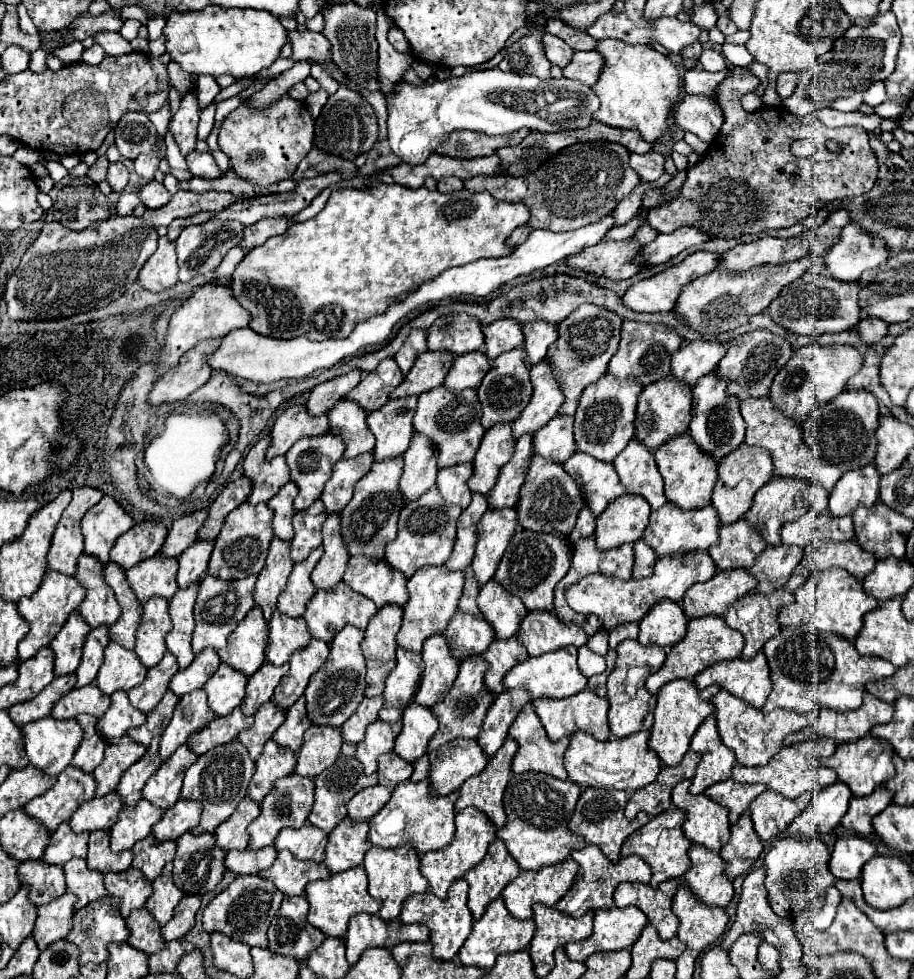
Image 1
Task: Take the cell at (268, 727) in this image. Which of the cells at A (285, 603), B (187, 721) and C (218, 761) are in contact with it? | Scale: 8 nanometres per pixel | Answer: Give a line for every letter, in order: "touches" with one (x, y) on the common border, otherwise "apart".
A: apart
B: apart
C: touches (246, 748)

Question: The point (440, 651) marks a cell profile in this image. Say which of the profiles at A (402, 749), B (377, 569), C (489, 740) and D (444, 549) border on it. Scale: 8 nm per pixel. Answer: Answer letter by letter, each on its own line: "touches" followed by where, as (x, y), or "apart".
A: touches (421, 704)
B: apart
C: apart
D: apart

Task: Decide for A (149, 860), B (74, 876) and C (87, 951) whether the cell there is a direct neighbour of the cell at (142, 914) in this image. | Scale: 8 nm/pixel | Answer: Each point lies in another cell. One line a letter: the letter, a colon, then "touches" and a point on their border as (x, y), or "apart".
A: apart
B: apart
C: touches (128, 927)

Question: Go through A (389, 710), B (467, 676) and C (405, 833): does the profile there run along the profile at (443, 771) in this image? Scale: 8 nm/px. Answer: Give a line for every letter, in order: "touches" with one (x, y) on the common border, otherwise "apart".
A: apart
B: touches (452, 740)
C: touches (439, 794)

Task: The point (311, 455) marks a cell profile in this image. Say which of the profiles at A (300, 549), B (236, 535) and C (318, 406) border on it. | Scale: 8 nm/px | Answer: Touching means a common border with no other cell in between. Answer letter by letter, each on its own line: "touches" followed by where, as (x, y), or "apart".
A: touches (308, 506)
B: apart
C: apart

